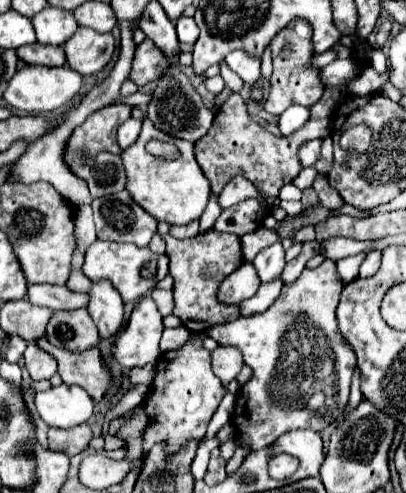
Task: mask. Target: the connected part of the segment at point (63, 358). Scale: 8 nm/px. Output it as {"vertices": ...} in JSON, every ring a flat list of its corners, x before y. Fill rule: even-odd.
{"vertices":[[47,337,35,339,35,345,57,359,57,373,61,375,63,383,83,387,93,401,101,401,103,393,111,387,111,375,103,367,97,347,91,347,83,353,71,353,67,349,53,347]]}

